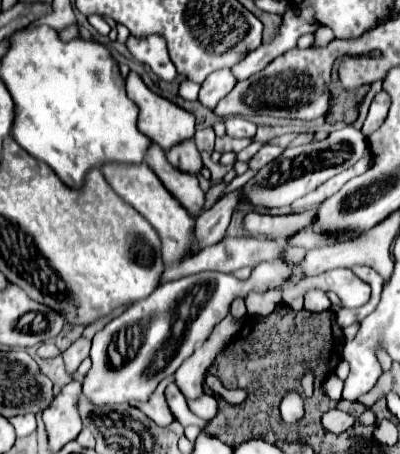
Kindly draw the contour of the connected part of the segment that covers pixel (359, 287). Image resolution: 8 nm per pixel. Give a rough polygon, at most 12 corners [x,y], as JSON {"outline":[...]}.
{"outline":[[347,268],[304,279],[282,294],[287,304],[311,288],[335,292],[345,308],[369,302],[371,288]]}

